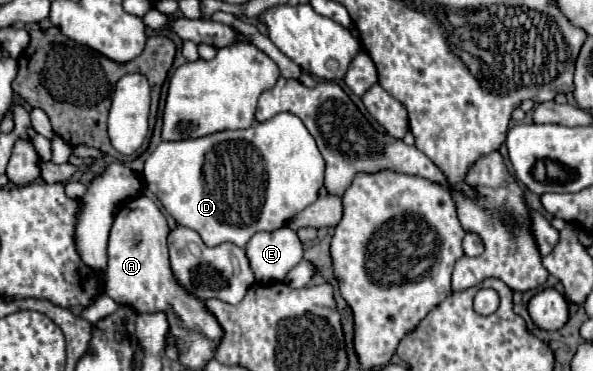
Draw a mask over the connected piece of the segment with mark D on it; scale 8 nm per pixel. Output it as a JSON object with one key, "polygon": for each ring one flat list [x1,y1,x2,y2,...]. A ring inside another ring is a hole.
{"polygon":[[278,113,272,119,264,121,264,123,252,123,252,127,248,129,238,129,238,131,220,131,214,135,206,135,200,139,184,139,184,141,162,141,154,153,150,153,150,161,146,159,144,163,144,179,148,189,160,199,162,207,176,219,178,225,194,229,202,241,210,247,218,247,220,243,234,243,238,247,244,247,248,243,248,239,254,233,260,231,274,231,280,229,292,215,300,213,302,209,306,209,308,205,312,205,318,199,318,191,322,189,322,181,324,181,324,159,316,147,314,137,308,133,308,129,304,127,304,123,292,115,292,113]]}

